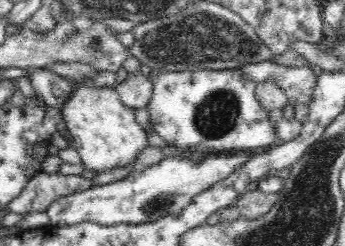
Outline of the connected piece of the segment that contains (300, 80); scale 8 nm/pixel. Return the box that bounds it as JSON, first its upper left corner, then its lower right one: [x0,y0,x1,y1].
[242,60,317,123]

